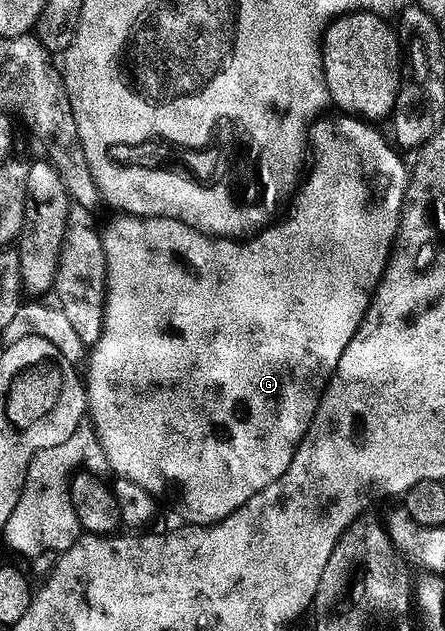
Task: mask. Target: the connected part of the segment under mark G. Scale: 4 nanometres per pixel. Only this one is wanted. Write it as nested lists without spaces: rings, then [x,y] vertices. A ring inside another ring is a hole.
[[[351,113],[335,114],[339,115],[331,115],[328,119],[323,119],[324,117],[316,118],[309,128],[309,155],[310,158],[312,155],[315,160],[311,163],[311,172],[308,173],[307,180],[305,180],[305,175],[302,182],[298,184],[298,187],[300,186],[299,192],[295,195],[295,204],[292,205],[291,212],[284,219],[276,218],[274,221],[268,222],[266,226],[256,230],[250,237],[216,237],[214,234],[193,229],[179,219],[170,219],[169,217],[149,217],[145,219],[142,215],[128,215],[126,213],[120,214],[119,221],[112,225],[109,233],[104,232],[102,234],[103,248],[107,258],[107,302],[104,304],[103,336],[89,351],[89,364],[91,363],[89,377],[87,376],[89,418],[95,425],[96,435],[103,447],[102,458],[116,471],[114,474],[120,479],[128,479],[137,485],[141,485],[141,489],[148,491],[152,497],[167,494],[171,499],[179,499],[179,507],[183,510],[183,515],[187,518],[184,520],[188,524],[219,523],[225,517],[229,517],[229,513],[233,513],[241,505],[245,505],[245,501],[249,501],[249,497],[261,493],[265,489],[265,485],[273,485],[273,481],[277,481],[277,477],[281,477],[281,473],[285,473],[285,469],[289,469],[289,461],[293,461],[295,447],[305,437],[305,433],[309,429],[309,421],[313,421],[313,413],[317,413],[317,405],[321,401],[323,390],[327,387],[327,382],[331,380],[331,374],[337,369],[337,361],[341,357],[341,353],[345,353],[345,345],[349,345],[349,341],[353,341],[353,333],[357,333],[361,321],[367,316],[367,307],[371,304],[372,292],[379,286],[379,282],[386,273],[387,263],[391,260],[405,206],[407,180],[409,178],[408,164],[407,167],[403,164],[402,157],[391,148],[390,141],[374,127],[376,126],[374,122],[363,117],[356,117]]]

